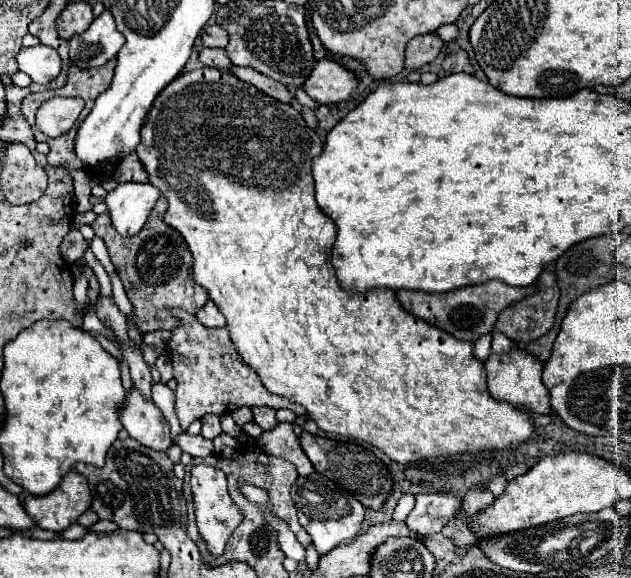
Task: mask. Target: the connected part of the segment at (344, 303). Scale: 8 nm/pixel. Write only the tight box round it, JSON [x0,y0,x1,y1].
[136,66,536,464]

